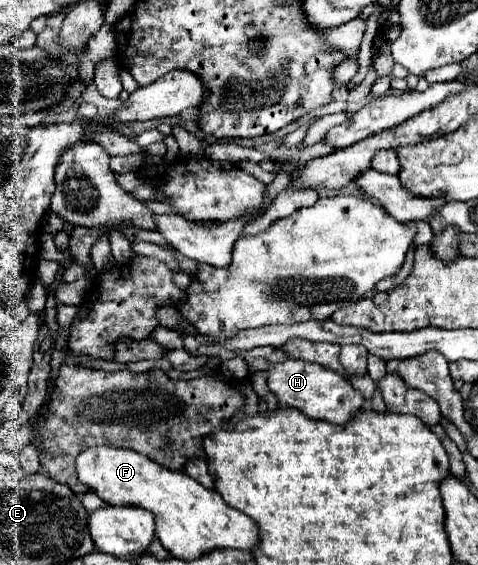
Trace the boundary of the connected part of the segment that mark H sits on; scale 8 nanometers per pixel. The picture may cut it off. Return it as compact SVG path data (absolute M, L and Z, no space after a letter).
M288 359L284 363L268 367L268 371L270 371L268 387L270 387L270 391L274 391L278 395L280 405L300 409L304 415L308 415L312 419L322 419L322 421L328 421L328 423L344 425L366 403L362 393L356 391L340 373L336 373L328 367L322 367L318 363Z

